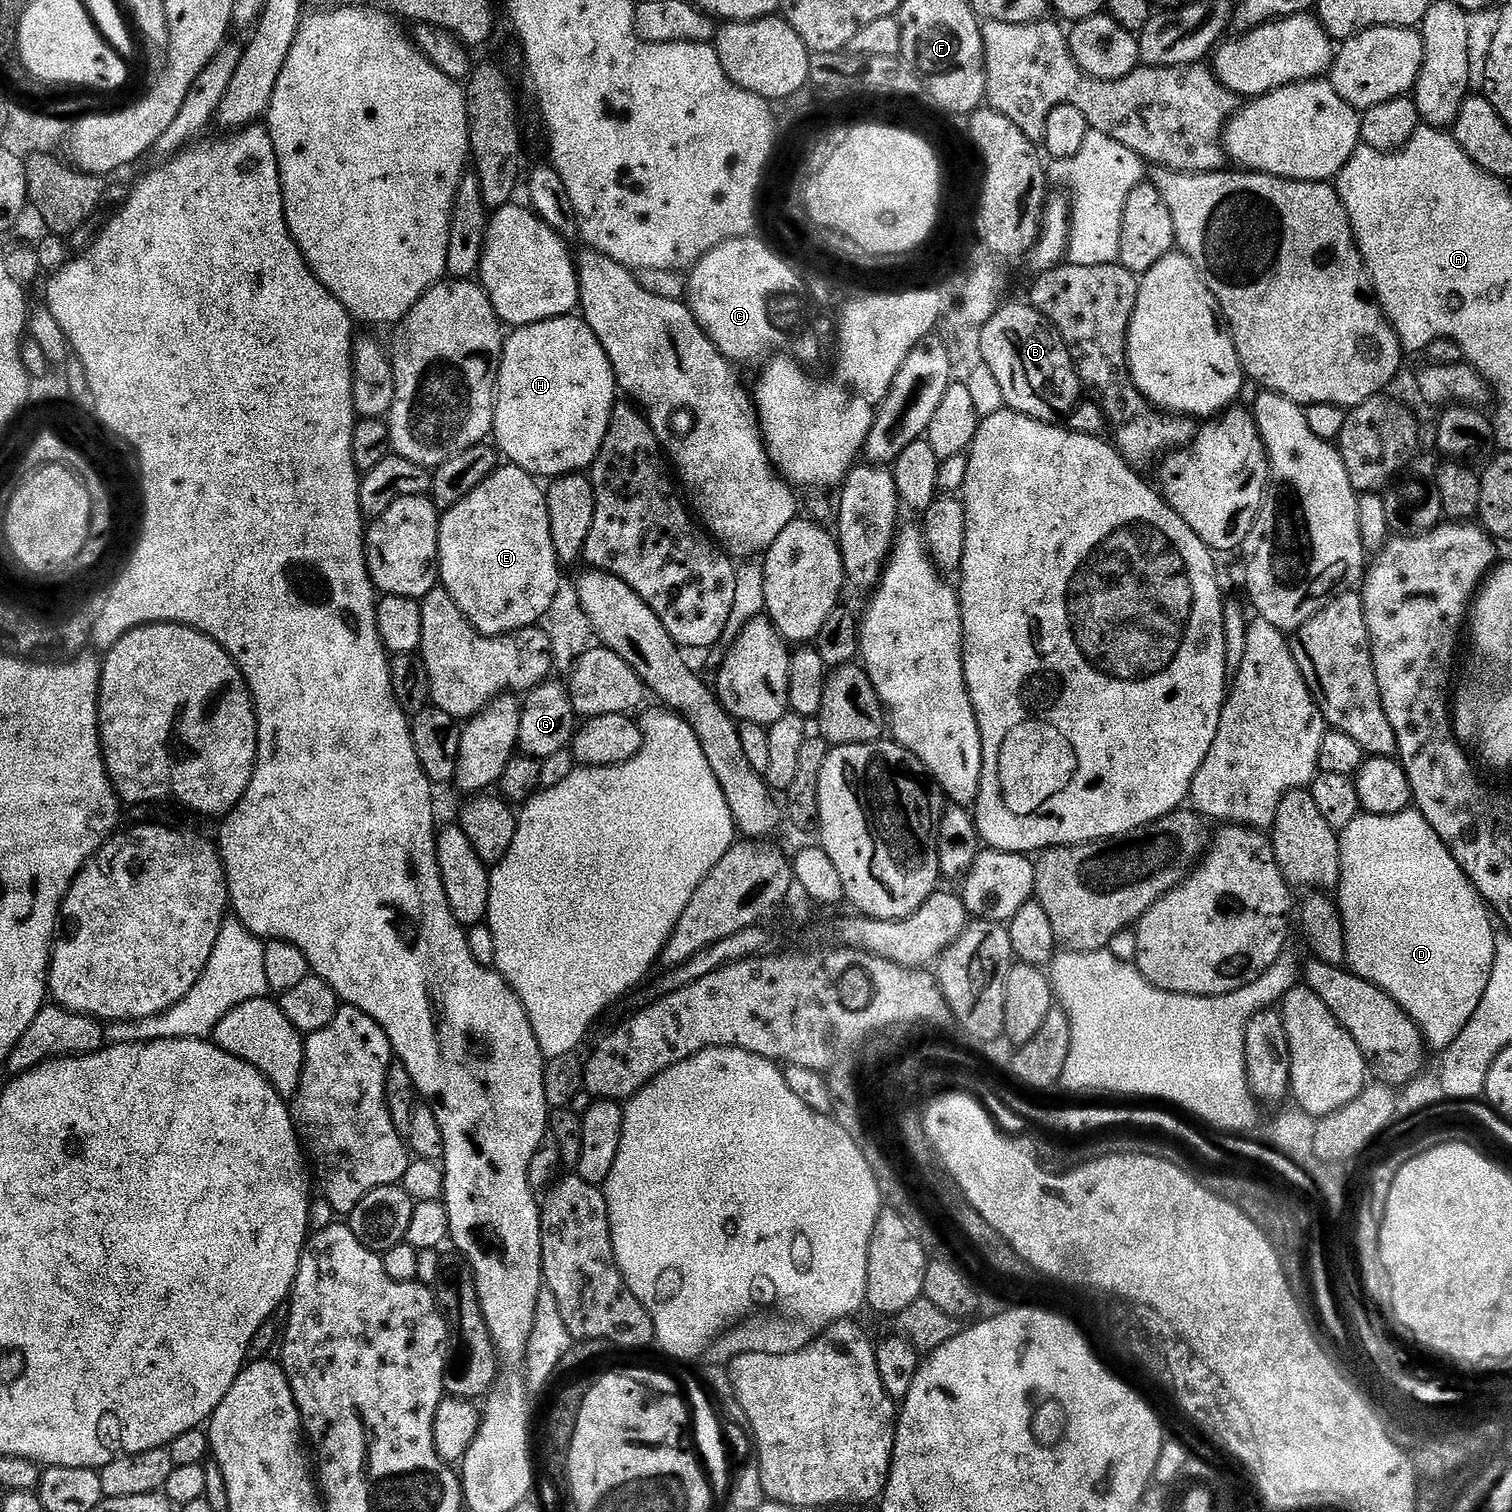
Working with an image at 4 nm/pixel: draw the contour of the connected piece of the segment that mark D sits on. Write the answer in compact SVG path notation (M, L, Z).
M1408 806L1403 810L1390 812L1365 811L1357 814L1339 833L1340 838L1340 882L1338 885L1338 907L1340 917L1344 923L1344 956L1349 960L1351 971L1365 980L1379 985L1406 1009L1413 1022L1424 1034L1425 1041L1437 1050L1447 1047L1463 1027L1468 1016L1475 1010L1476 1004L1487 986L1488 976L1491 974L1491 964L1494 962L1495 938L1497 929L1492 929L1492 916L1489 905L1480 894L1479 888L1462 870L1462 866L1454 858L1454 854L1444 845L1440 835L1434 830L1424 813L1415 807Z

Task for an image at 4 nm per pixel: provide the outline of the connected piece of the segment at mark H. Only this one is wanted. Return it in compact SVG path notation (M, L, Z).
M557 314L547 318L537 318L529 324L521 324L515 330L507 333L504 347L500 354L496 374L496 409L492 419L492 432L496 440L494 444L501 453L508 455L507 459L511 463L521 466L531 466L533 469L545 468L551 474L561 473L563 470L584 470L596 460L600 453L602 442L608 433L608 424L612 421L612 409L618 403L618 381L616 371L612 368L610 358L602 346L602 342L594 334L594 330L588 323L576 314Z

